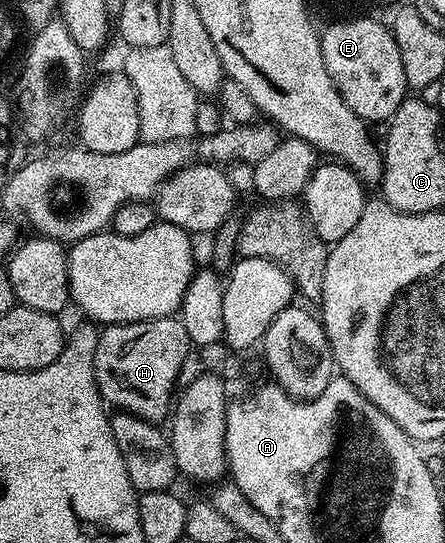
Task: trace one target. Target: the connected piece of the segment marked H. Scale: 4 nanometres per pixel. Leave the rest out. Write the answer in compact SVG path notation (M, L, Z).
M178 317L103 326L96 345L96 385L111 408L126 411L155 425L161 424L161 419L165 420L171 414L172 400L179 386L178 374L190 351L192 344L188 329L184 329Z

